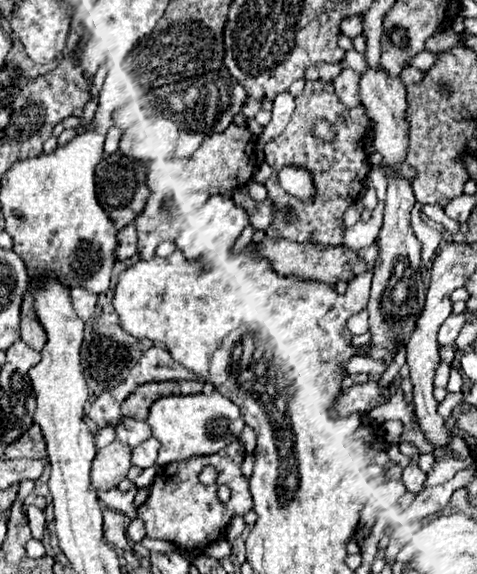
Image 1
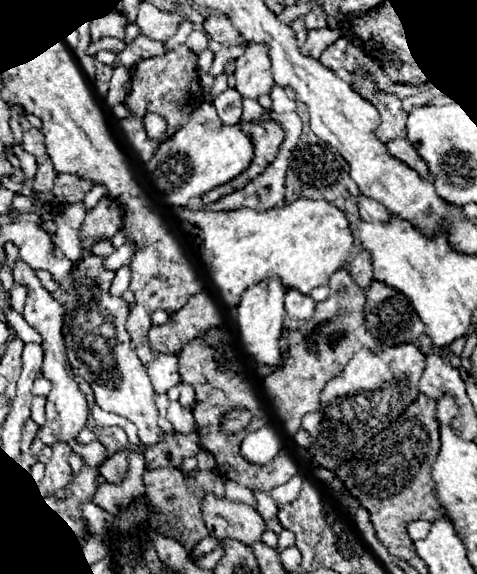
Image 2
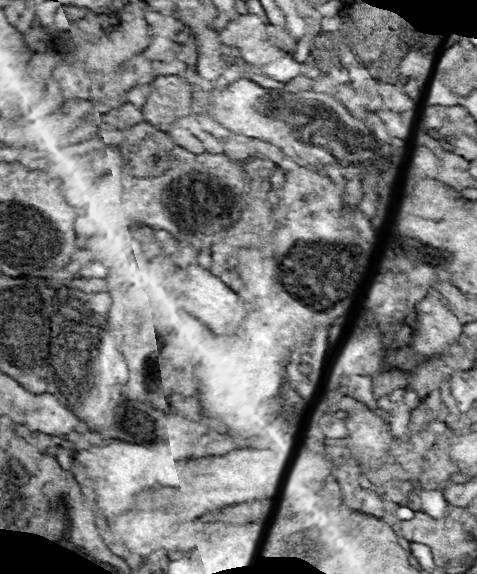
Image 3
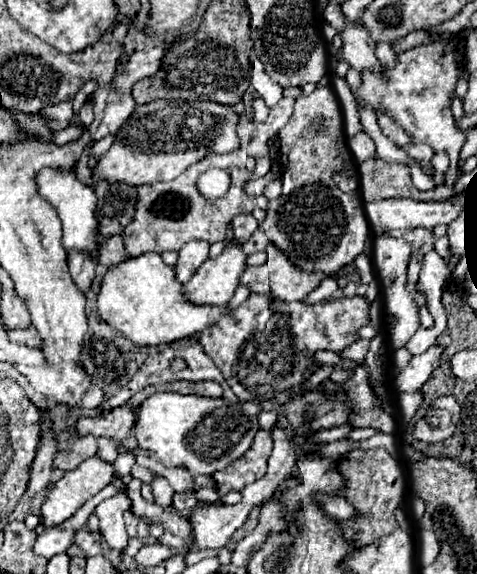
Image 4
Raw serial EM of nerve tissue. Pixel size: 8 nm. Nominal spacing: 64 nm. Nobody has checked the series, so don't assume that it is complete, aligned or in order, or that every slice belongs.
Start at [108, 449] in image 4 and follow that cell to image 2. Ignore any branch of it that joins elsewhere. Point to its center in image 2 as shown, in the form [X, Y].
[281, 103]

